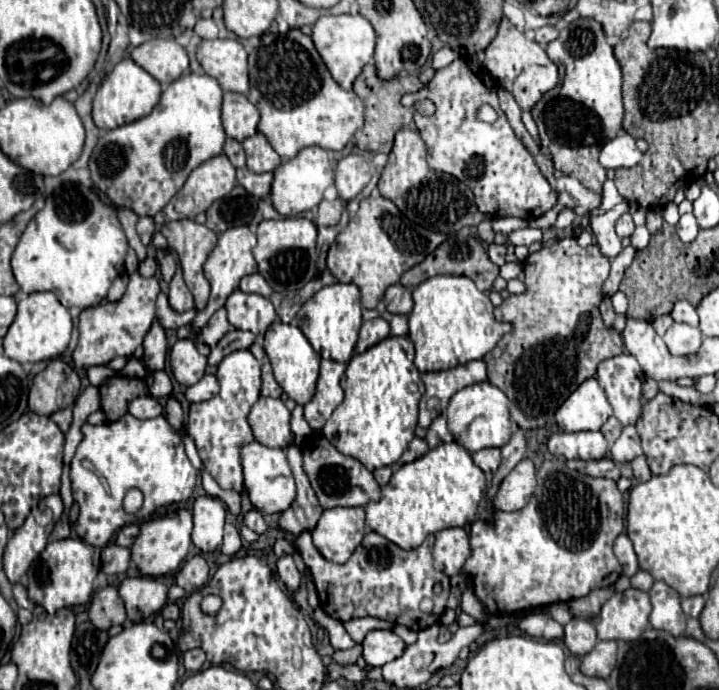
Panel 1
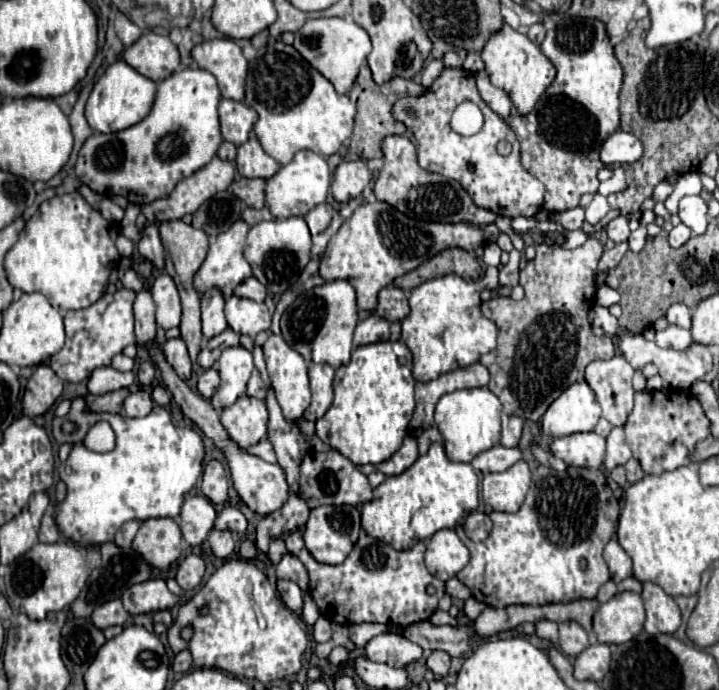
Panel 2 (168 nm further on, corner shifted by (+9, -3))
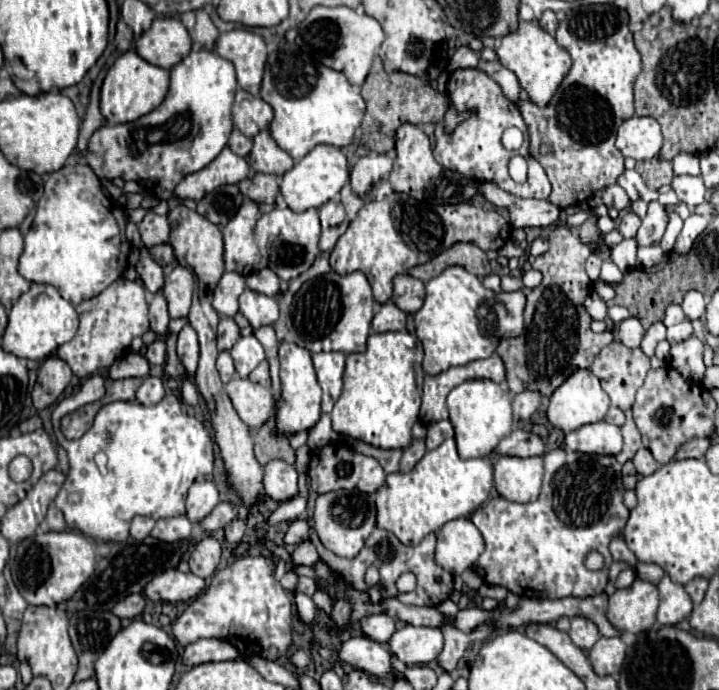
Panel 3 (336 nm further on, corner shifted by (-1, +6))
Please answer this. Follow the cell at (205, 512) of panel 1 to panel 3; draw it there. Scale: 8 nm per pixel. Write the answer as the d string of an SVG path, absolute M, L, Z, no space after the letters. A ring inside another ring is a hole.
M198 479L192 483L188 491L188 501L186 501L188 513L186 515L192 523L200 523L206 515L210 515L210 511L218 503L220 503L220 497L218 497L218 489L214 487L214 483L206 479Z

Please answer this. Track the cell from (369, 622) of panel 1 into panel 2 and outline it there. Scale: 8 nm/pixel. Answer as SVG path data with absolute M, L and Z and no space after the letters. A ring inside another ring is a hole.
M350 624L350 640L356 648L364 648L374 636L388 632L386 624Z

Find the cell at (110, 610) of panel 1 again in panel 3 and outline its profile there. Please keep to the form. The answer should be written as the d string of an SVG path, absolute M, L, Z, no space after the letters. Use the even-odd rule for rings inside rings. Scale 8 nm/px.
M134 593L134 595L128 595L126 599L122 599L122 603L116 603L112 613L118 615L120 619L122 617L138 617L144 609L144 597L140 593Z

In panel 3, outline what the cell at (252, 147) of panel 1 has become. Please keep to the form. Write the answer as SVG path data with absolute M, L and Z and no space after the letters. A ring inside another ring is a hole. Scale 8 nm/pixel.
M260 131L254 137L254 147L248 155L248 163L258 173L282 175L294 165L294 159L276 145L268 131Z

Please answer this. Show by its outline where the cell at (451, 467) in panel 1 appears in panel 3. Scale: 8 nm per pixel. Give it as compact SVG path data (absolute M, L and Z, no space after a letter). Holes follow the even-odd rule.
M454 439L426 455L408 473L390 473L386 483L376 491L378 527L394 533L404 545L418 545L428 531L438 531L444 523L470 517L488 501L492 489L492 463L488 459L462 459L456 453Z

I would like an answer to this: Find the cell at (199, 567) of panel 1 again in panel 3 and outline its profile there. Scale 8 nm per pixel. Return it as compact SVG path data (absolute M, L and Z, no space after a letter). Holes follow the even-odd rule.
M206 537L202 539L196 549L192 551L190 555L190 571L202 579L208 579L214 575L218 563L220 563L220 555L222 555L222 549L220 549L220 543L214 539L214 537Z

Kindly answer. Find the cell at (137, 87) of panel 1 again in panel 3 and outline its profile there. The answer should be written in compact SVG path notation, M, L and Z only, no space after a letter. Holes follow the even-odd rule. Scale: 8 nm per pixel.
M134 49L122 53L114 65L108 69L102 91L100 91L100 111L110 125L130 123L142 115L148 115L162 103L168 91L168 71L146 63Z

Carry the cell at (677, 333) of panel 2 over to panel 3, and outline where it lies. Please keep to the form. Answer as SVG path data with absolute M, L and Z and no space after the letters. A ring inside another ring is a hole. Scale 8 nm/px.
M684 319L682 323L668 327L668 335L666 335L666 339L668 339L670 345L674 345L674 343L680 343L680 341L692 337L692 331L694 331L694 329L692 329L690 319Z

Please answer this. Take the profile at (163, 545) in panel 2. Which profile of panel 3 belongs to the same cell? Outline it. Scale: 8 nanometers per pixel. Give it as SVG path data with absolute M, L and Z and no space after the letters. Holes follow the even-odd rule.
M180 515L180 517L158 519L150 535L166 543L176 543L176 541L186 541L190 533L192 533L192 523L186 519L186 515Z

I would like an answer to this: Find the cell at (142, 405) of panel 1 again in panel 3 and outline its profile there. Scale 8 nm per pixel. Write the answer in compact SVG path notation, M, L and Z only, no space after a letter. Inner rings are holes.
M146 377L136 391L136 401L142 405L154 405L164 397L164 383L160 377Z

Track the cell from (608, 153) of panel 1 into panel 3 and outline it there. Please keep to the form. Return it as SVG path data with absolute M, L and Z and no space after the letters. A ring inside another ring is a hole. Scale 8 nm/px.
M632 117L624 121L618 129L616 147L624 157L632 159L652 159L662 147L660 125L652 117Z

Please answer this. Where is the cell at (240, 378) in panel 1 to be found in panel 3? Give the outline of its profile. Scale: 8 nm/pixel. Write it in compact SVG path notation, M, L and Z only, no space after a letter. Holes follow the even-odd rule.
M246 335L240 337L238 343L230 349L230 355L234 359L238 377L248 377L250 371L254 371L258 363L264 359L264 349L254 335Z

